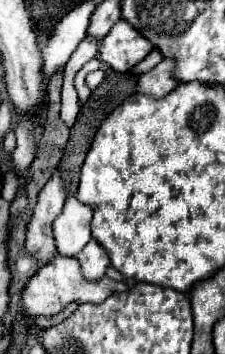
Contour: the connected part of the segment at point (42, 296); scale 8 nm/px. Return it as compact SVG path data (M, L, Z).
M55 256L55 260L51 260L51 264L39 268L39 272L29 280L29 284L23 290L23 312L33 316L55 316L61 310L65 310L71 302L75 304L83 304L83 302L93 302L93 304L101 304L105 302L113 292L121 292L127 290L127 282L115 282L111 278L103 278L103 280L83 280L81 268L79 268L79 260L77 258L69 258L69 256Z

